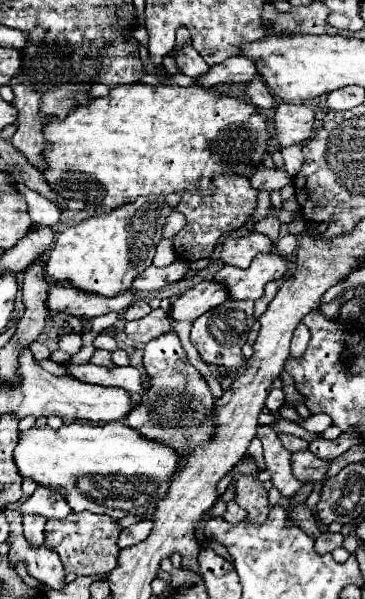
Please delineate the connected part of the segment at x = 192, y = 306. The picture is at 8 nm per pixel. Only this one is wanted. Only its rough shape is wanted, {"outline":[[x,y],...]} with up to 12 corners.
{"outline":[[214,280],[192,286],[170,306],[168,318],[194,322],[228,300]]}

